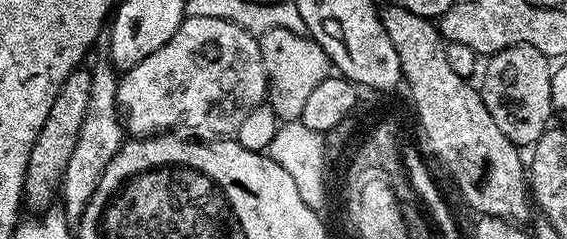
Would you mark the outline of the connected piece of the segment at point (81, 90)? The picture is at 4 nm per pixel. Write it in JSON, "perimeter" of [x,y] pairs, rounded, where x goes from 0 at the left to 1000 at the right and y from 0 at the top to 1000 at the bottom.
{"perimeter":[[[136,289],[115,322],[115,356],[93,406],[93,444],[86,452],[86,490],[79,490],[79,523],[72,523],[72,556],[65,556],[65,590],[51,640],[51,674],[44,690],[41,745],[41,837],[46,866],[69,891],[92,862],[92,833],[111,762],[115,690],[122,690],[122,657],[136,611],[136,573],[143,573],[143,523],[150,510],[150,473],[157,460],[157,389],[164,389],[164,322],[160,297]]]}

